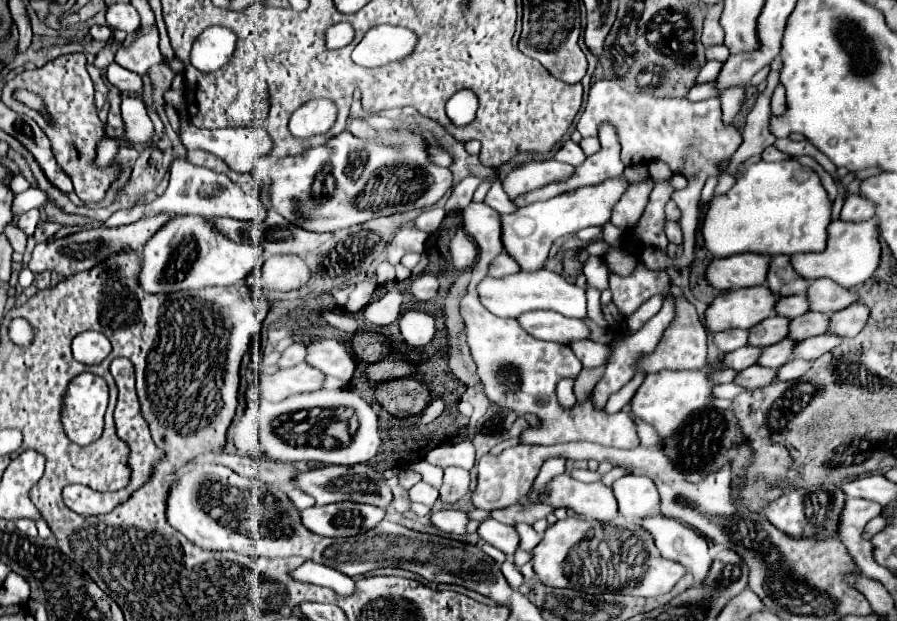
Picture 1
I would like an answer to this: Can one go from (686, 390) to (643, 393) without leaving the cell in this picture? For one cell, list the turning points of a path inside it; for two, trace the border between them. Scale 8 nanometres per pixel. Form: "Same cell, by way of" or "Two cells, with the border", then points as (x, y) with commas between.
Same cell, by way of (663, 388)

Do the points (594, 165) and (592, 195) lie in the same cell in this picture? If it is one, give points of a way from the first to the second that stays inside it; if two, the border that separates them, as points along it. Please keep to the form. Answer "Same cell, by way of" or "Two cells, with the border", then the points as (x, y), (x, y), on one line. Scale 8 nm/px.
Two cells, with the border (518, 207), (525, 207), (533, 202), (549, 200), (549, 198), (563, 194), (563, 192), (570, 192), (583, 186), (596, 186), (609, 178), (623, 175)

